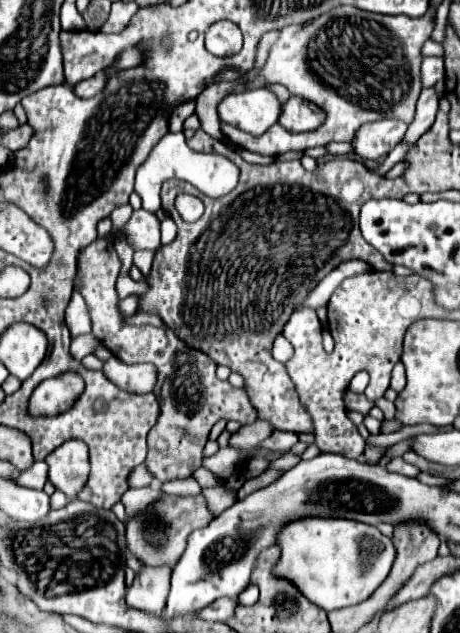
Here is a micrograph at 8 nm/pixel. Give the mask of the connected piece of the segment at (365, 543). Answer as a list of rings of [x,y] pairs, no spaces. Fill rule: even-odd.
[[[303,518],[291,522],[279,534],[277,544],[281,546],[281,558],[275,574],[287,580],[291,578],[291,582],[325,612],[367,600],[387,578],[395,560],[393,542],[383,536],[377,526],[343,518]],[[319,568],[321,580],[315,578]]]

